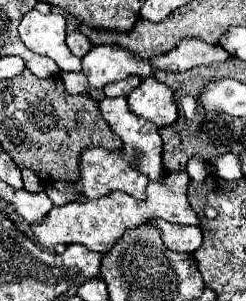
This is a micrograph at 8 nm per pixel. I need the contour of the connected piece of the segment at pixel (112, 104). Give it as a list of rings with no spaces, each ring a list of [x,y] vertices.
[[[105,98],[99,104],[101,116],[107,120],[107,124],[113,128],[113,132],[123,140],[123,156],[129,162],[135,162],[135,168],[141,170],[141,174],[149,176],[149,180],[163,180],[167,176],[163,168],[163,142],[159,136],[159,130],[153,122],[133,116],[133,112],[127,106],[125,98]]]

